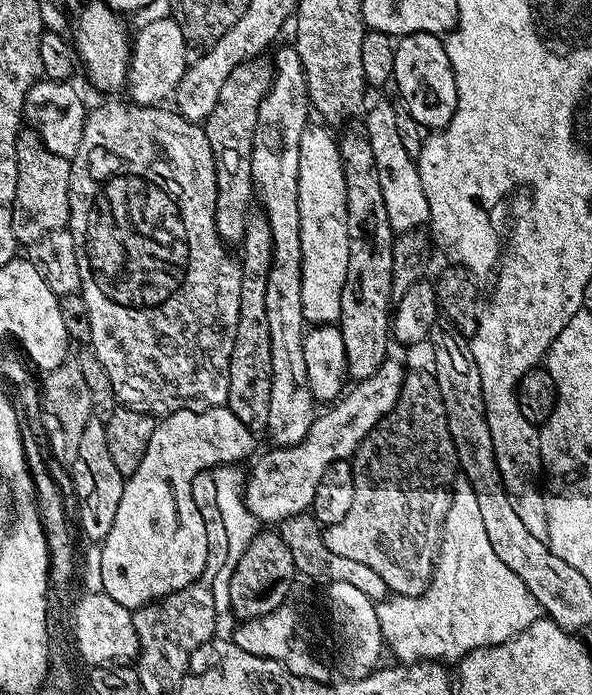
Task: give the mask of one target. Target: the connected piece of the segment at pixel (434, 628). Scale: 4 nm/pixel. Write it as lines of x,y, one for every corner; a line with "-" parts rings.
460,482
452,489
452,505
444,519
444,534
440,542
440,551
436,558
436,567
432,569
432,580
420,596
389,595
376,604
378,626
383,643
393,652
400,662
451,662
459,661
461,656
475,648
489,647
505,635
504,628
512,624
512,595
524,600
528,609
524,616
516,620
516,632
528,629
534,622
545,617
544,607
530,594
526,584
514,570
510,570
494,554
490,538
486,538
486,526
482,526
482,514
476,510
477,499
473,487

